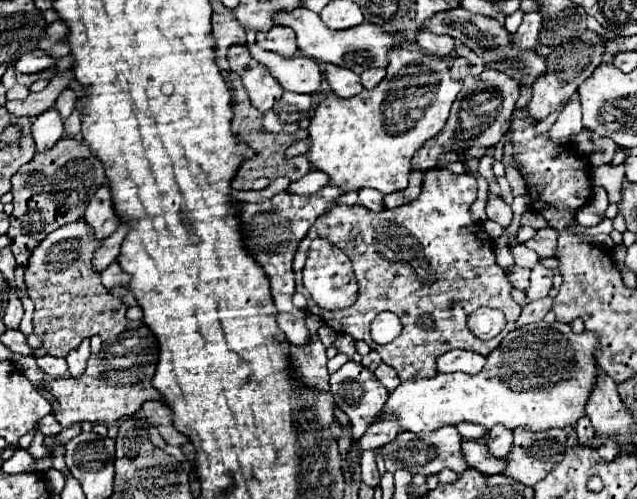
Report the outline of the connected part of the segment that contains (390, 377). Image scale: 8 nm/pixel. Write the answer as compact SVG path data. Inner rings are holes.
M383 362L379 364L379 368L377 368L373 374L375 374L375 378L383 384L389 393L393 392L396 387L401 384L401 380L399 380L397 372L395 372L391 366L383 364Z

